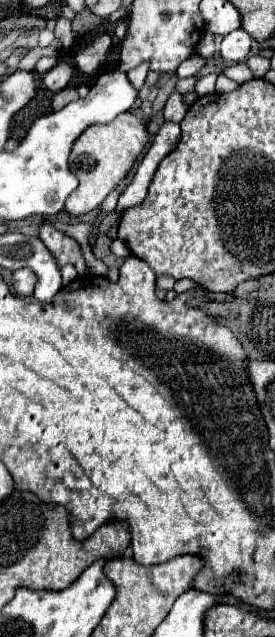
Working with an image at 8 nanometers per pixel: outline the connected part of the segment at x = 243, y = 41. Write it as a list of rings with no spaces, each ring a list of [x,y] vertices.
[[[238,28],[232,34],[224,36],[224,40],[220,44],[220,56],[228,64],[242,62],[248,56],[248,52],[250,52],[250,44],[252,44],[250,34],[244,32],[242,28]]]

